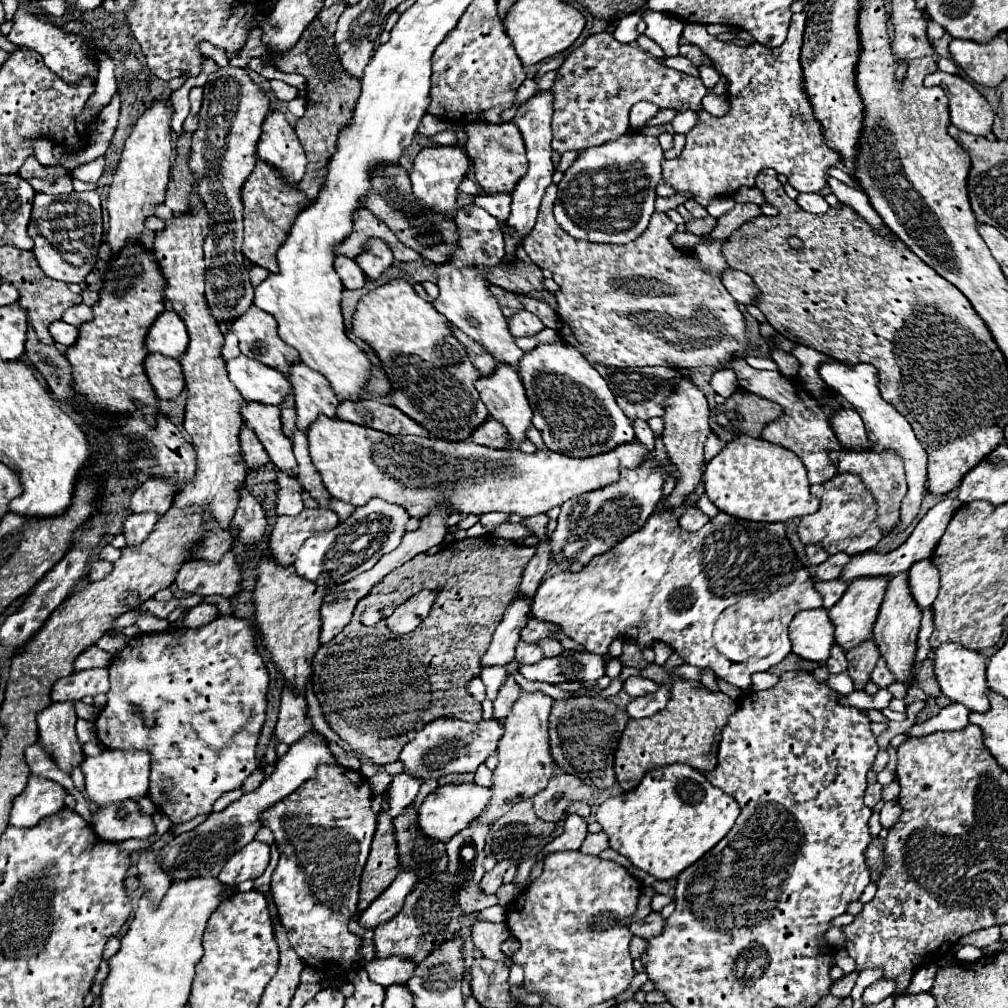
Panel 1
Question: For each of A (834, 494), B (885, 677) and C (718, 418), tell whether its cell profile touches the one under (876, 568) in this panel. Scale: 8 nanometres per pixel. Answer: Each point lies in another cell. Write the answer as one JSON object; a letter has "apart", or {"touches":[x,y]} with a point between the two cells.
{"A":{"touches":[861,552]},"B":"apart","C":"apart"}

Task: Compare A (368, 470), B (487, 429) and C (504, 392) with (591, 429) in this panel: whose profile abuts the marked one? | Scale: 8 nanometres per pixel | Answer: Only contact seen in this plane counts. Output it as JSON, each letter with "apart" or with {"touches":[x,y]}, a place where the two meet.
{"A":{"touches":[593,454]},"B":"apart","C":{"touches":[525,395]}}

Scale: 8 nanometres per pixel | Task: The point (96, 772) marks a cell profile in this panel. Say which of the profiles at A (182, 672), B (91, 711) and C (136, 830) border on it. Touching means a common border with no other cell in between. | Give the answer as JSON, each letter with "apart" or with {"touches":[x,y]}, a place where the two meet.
{"A":{"touches":[136,750]},"B":"apart","C":{"touches":[116,802]}}

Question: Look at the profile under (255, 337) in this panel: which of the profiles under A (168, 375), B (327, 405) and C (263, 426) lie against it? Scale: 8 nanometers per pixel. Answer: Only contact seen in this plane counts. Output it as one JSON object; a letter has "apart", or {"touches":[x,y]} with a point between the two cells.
{"A":"apart","B":{"touches":[290,367]},"C":"apart"}

